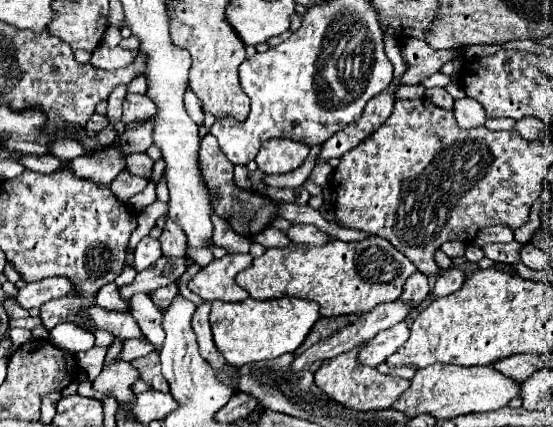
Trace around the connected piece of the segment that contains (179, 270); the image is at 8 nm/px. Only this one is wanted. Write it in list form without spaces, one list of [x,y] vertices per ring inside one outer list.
[[[160,256],[160,260],[156,260],[156,264],[152,264],[152,268],[138,272],[132,284],[120,288],[120,296],[124,300],[130,300],[132,294],[136,294],[136,292],[152,292],[160,286],[168,286],[172,282],[178,282],[184,272],[186,272],[184,256],[176,258],[176,260],[172,260],[170,256]]]

